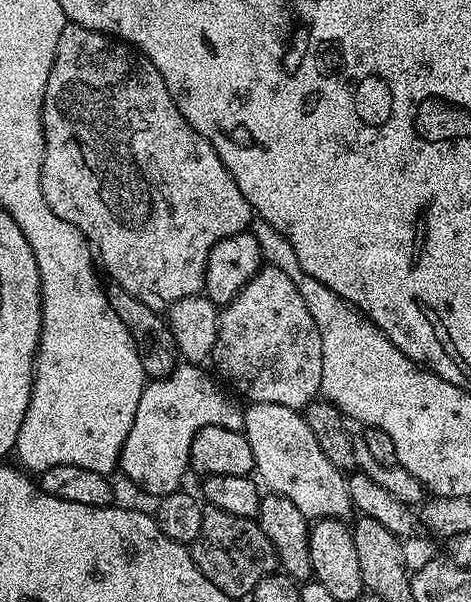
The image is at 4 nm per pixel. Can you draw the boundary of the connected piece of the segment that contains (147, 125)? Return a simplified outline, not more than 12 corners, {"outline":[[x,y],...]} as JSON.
{"outline":[[65,22],[46,205],[155,311],[252,207],[162,73]]}

